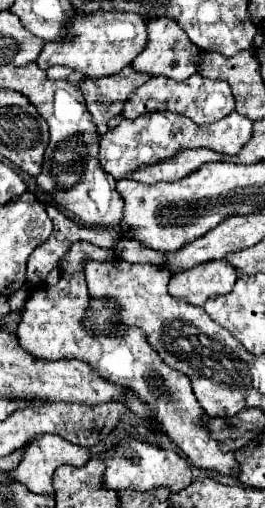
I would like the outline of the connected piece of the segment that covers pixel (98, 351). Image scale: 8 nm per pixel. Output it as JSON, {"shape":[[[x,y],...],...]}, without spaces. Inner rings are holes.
{"shape":[[[77,241],[59,261],[57,269],[61,273],[59,283],[53,287],[45,287],[35,291],[25,305],[25,313],[17,327],[19,343],[33,357],[43,361],[59,361],[59,359],[79,359],[85,361],[93,371],[97,371],[105,381],[117,383],[121,387],[137,393],[141,403],[151,407],[155,423],[161,431],[187,455],[187,459],[205,471],[215,471],[227,477],[239,477],[239,465],[233,451],[223,451],[221,443],[213,439],[207,429],[207,413],[199,407],[189,379],[165,365],[159,353],[149,345],[145,333],[139,327],[125,327],[125,333],[99,333],[93,335],[83,325],[83,315],[89,309],[89,293],[85,289],[85,259],[109,261],[113,259],[113,249],[97,247],[89,241]]]}

